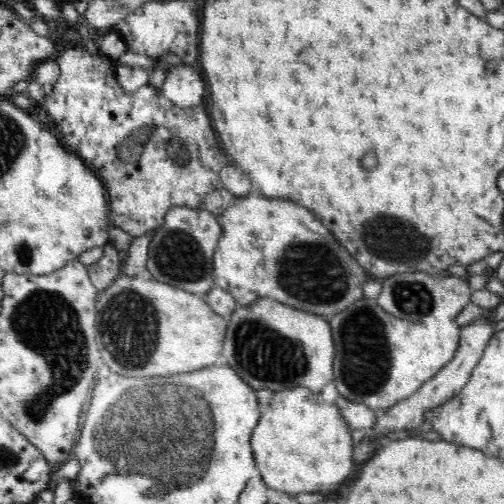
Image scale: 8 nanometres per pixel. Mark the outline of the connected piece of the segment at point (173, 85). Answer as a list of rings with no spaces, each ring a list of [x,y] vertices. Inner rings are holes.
[[[182,63],[178,66],[170,66],[166,74],[161,91],[168,101],[181,108],[200,107],[204,102],[206,84],[192,65]]]

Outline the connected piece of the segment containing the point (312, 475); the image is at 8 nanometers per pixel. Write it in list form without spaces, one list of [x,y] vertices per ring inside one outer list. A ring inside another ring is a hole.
[[[306,387],[276,392],[272,396],[270,408],[261,412],[260,422],[254,426],[254,432],[250,436],[250,445],[252,445],[258,474],[270,490],[290,493],[293,496],[300,492],[327,493],[336,484],[342,486],[340,482],[344,482],[352,474],[354,442],[351,428],[340,414],[336,404],[324,403],[319,393],[312,392]]]

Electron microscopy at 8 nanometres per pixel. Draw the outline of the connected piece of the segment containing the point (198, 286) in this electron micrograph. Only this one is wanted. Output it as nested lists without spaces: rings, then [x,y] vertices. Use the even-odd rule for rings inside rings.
[[[172,207],[160,227],[149,246],[147,275],[158,282],[203,297],[215,285],[212,260],[222,235],[216,214],[207,207]]]

